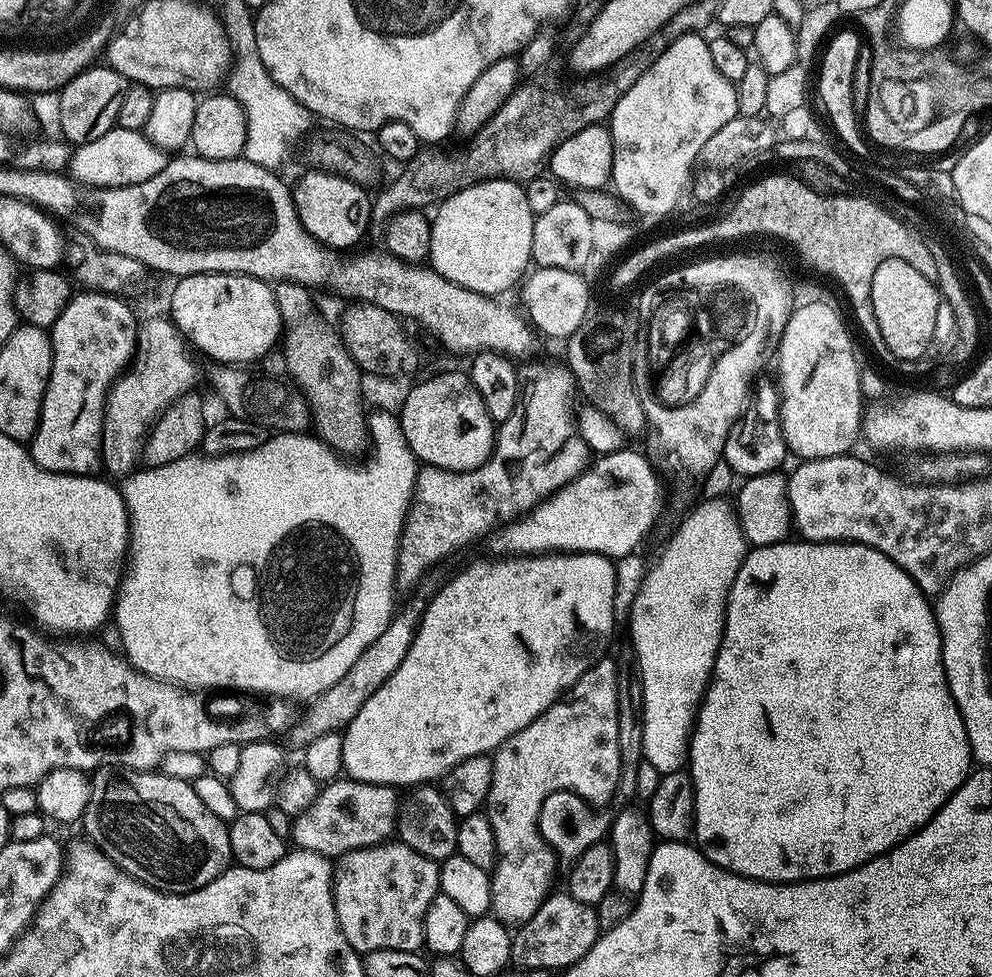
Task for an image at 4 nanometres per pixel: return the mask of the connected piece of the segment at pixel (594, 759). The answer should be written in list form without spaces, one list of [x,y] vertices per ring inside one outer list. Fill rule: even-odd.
[[[602,658],[593,668],[586,670],[586,674],[582,674],[582,678],[578,678],[578,682],[574,682],[574,686],[568,689],[561,699],[557,700],[555,704],[551,704],[538,718],[534,718],[534,722],[530,722],[530,726],[518,730],[518,734],[514,734],[510,738],[506,738],[506,742],[502,742],[492,756],[494,778],[490,784],[486,815],[490,824],[494,826],[494,836],[498,842],[498,855],[496,856],[496,867],[490,873],[492,877],[491,911],[494,913],[495,919],[503,920],[505,925],[519,926],[524,921],[529,920],[536,913],[538,906],[544,900],[544,897],[549,895],[550,889],[553,887],[553,885],[551,886],[552,875],[555,874],[556,868],[558,869],[558,861],[556,853],[544,841],[540,833],[540,811],[542,810],[542,802],[546,802],[546,798],[550,798],[550,794],[554,794],[555,792],[566,792],[569,794],[575,794],[577,792],[580,795],[577,797],[581,801],[589,804],[608,806],[613,803],[616,787],[618,786],[618,778],[620,777],[620,755],[618,754],[618,682],[620,681],[622,672],[621,669],[616,669],[614,661],[608,659]]]

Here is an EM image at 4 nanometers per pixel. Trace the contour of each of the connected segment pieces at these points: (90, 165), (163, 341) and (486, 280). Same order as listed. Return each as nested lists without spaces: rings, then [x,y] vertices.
[[[115,127],[102,134],[102,138],[94,138],[94,142],[86,142],[73,151],[70,175],[79,184],[89,184],[92,188],[134,186],[146,182],[146,178],[154,178],[154,174],[162,174],[169,159],[169,153],[150,142],[143,132]]]
[[[167,315],[152,316],[149,320],[139,321],[134,355],[128,366],[113,380],[108,389],[108,399],[104,402],[100,430],[100,454],[103,471],[108,471],[109,477],[123,478],[137,471],[144,455],[145,440],[148,439],[156,421],[177,399],[196,388],[194,387],[196,384],[195,358],[197,359],[188,341],[184,339],[184,335],[176,329],[175,324]]]
[[[487,180],[454,194],[449,200],[439,201],[436,210],[436,217],[433,215],[430,220],[432,233],[428,255],[430,267],[435,272],[466,290],[481,292],[483,296],[493,298],[499,297],[499,292],[512,287],[515,289],[521,283],[530,268],[536,221],[526,202],[523,184],[515,184],[512,180]]]

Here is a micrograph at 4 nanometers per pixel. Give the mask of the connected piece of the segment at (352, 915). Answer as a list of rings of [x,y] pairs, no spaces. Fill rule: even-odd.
[[[402,842],[350,850],[335,861],[332,893],[340,932],[346,942],[350,942],[353,950],[361,954],[374,950],[420,952],[424,948],[424,915],[430,902],[434,902],[434,898],[441,895],[440,865]]]

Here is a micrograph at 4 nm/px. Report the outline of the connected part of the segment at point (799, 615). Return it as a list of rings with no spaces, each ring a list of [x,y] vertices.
[[[792,543],[762,544],[753,547],[744,557],[738,578],[734,578],[734,586],[728,591],[724,637],[688,745],[688,764],[696,791],[695,843],[705,858],[718,867],[748,880],[765,880],[768,884],[825,880],[828,876],[861,868],[875,856],[883,856],[929,824],[936,811],[958,791],[974,768],[970,738],[946,678],[936,613],[914,578],[910,578],[902,566],[886,558],[886,554],[865,544]]]

